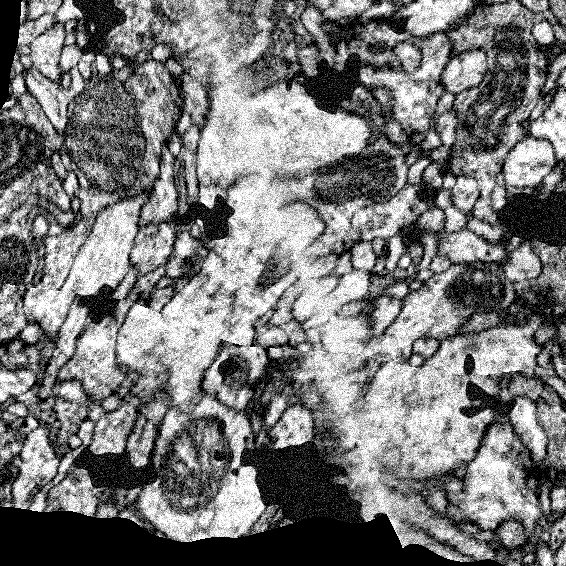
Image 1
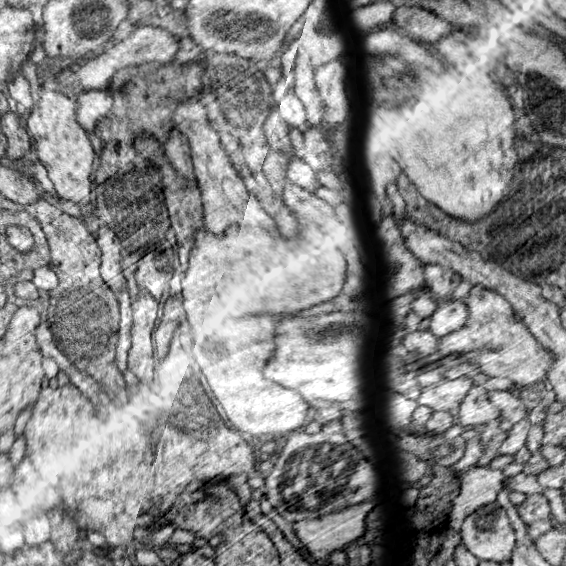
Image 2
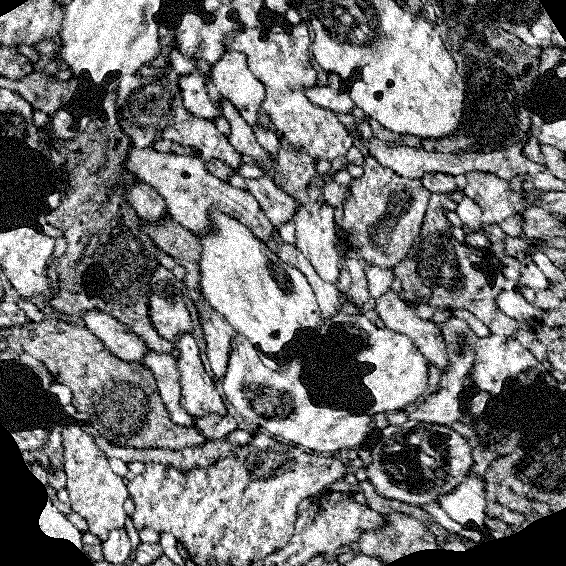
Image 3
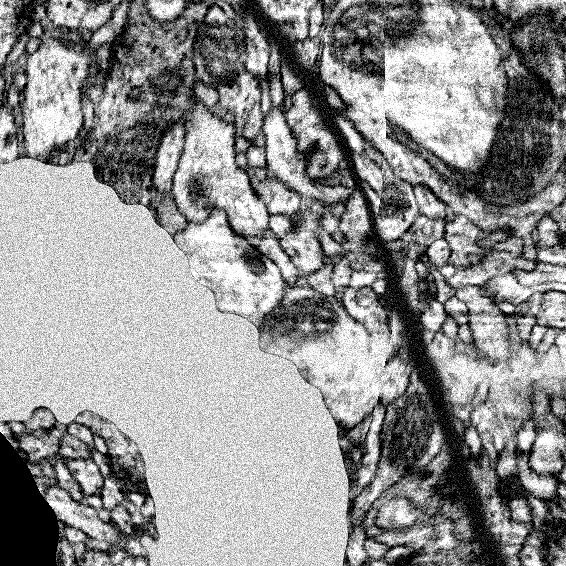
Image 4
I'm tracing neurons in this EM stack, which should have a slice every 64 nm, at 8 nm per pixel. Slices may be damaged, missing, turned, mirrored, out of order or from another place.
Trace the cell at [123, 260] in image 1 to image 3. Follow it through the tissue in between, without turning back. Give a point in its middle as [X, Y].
[22, 252]

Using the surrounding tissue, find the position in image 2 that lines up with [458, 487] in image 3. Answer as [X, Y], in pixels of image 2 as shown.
[331, 517]

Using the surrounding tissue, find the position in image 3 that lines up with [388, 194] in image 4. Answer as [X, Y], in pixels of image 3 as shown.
[398, 192]

